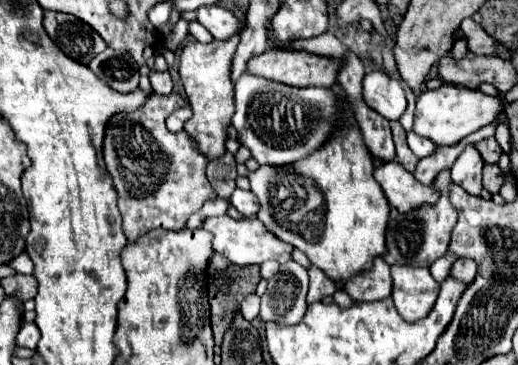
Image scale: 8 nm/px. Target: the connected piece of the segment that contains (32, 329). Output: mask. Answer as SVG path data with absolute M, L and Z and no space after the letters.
M22 323L22 329L18 331L16 343L18 343L20 347L30 347L30 349L36 349L36 343L38 343L38 339L40 339L40 331L38 331L36 323Z

